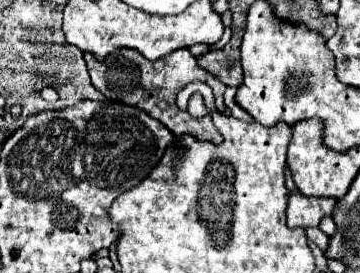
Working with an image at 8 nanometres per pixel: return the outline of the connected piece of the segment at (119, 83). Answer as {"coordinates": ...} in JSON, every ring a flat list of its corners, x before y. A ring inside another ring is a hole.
{"coordinates":[[119,49,117,53,109,55,103,63,99,63,97,59,93,59,89,53,85,53,85,61,87,61,87,69,91,75,91,83,105,93,105,97,113,99,113,101,123,101,125,105,133,105,139,107,141,111,149,113,153,119,161,121,165,127,169,127,171,133,175,135,191,135,197,137,201,141,213,141,215,145,219,145,219,133,215,127,211,127,211,121,197,121,193,119,187,111,183,111,183,117,179,117,179,107,175,105,177,93,193,81,205,81,215,95,215,107,219,113,225,111,225,103,223,103,223,93,225,93,225,85,215,79,213,75,205,73,195,57,189,53,189,49,177,49,171,55,159,59,159,61,149,61,145,59,141,53,133,51,133,49]]}

